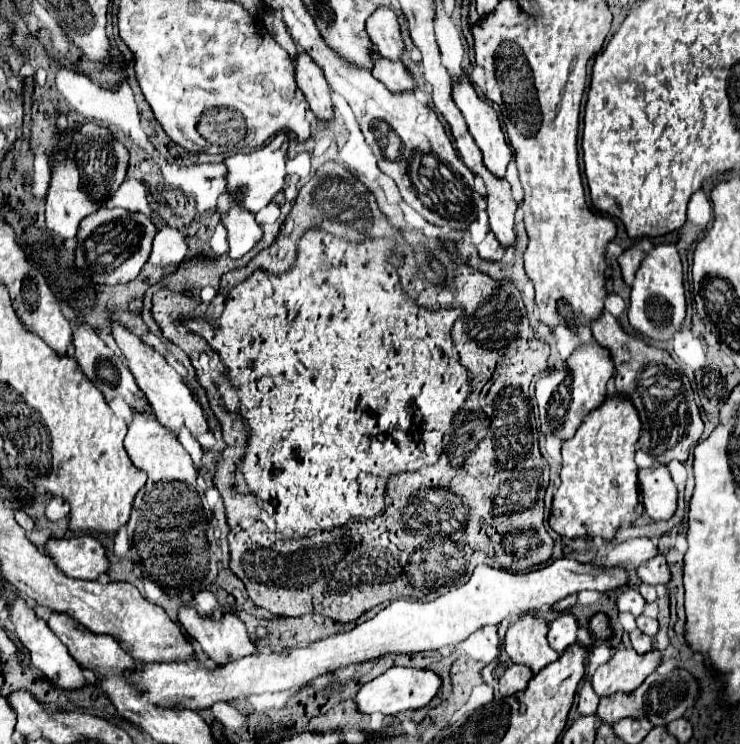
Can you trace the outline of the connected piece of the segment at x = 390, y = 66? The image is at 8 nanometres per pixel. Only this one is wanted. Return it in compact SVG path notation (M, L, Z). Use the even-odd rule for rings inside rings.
M372 51L370 57L374 63L372 75L382 81L390 91L414 91L414 79L400 61L386 61L386 57L376 51Z

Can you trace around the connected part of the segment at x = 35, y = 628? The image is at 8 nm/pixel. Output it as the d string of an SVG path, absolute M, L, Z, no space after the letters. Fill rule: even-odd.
M14 597L10 601L10 613L12 613L12 621L16 625L16 637L22 641L22 645L30 651L30 657L32 657L32 665L38 667L40 671L44 671L44 675L60 689L80 689L88 683L86 679L86 671L70 657L66 645L50 631L50 627L38 619L34 615L34 609L28 605L26 599L22 597Z

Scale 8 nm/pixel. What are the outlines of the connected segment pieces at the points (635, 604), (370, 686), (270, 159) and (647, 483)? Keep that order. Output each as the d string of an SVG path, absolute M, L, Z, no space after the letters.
M638 589L622 591L622 593L618 593L618 597L616 597L616 607L618 607L618 611L628 611L628 613L632 613L634 617L642 615L644 603L646 603L646 601L644 601L642 595L638 593Z
M392 667L388 669L384 675L364 683L356 695L356 709L358 713L382 713L382 715L396 715L400 711L408 711L408 709L418 709L424 707L438 691L440 691L440 677L432 671L416 671L410 667Z
M278 133L268 145L264 145L258 151L252 153L236 153L232 157L228 157L224 163L228 167L228 191L238 191L244 189L244 197L242 197L242 205L246 209L250 209L252 213L258 213L262 207L270 205L274 201L274 197L284 189L284 181L286 181L286 159L288 159L288 135L286 133Z
M654 465L638 471L638 481L642 489L642 501L646 513L654 521L670 519L676 511L676 485L670 477L666 465Z

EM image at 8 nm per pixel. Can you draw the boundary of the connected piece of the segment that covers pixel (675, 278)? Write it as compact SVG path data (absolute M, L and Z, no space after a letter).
M656 245L642 259L640 269L632 281L628 319L630 325L650 339L668 341L682 327L686 315L686 297L682 285L682 261L674 245Z

